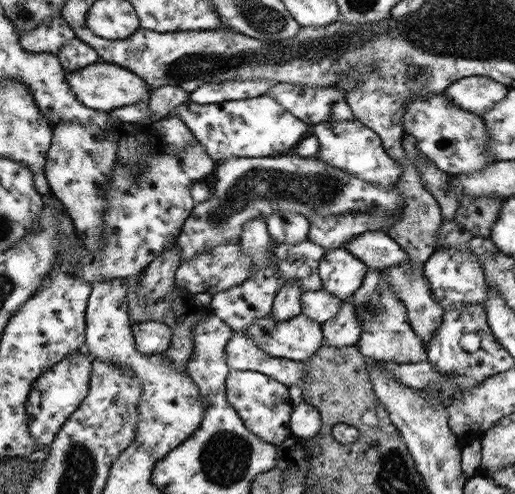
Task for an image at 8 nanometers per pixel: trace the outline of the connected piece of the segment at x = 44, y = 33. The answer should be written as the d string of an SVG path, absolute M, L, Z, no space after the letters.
M60 16L50 18L38 28L25 32L19 40L28 52L57 55L60 49L74 37L73 28Z

